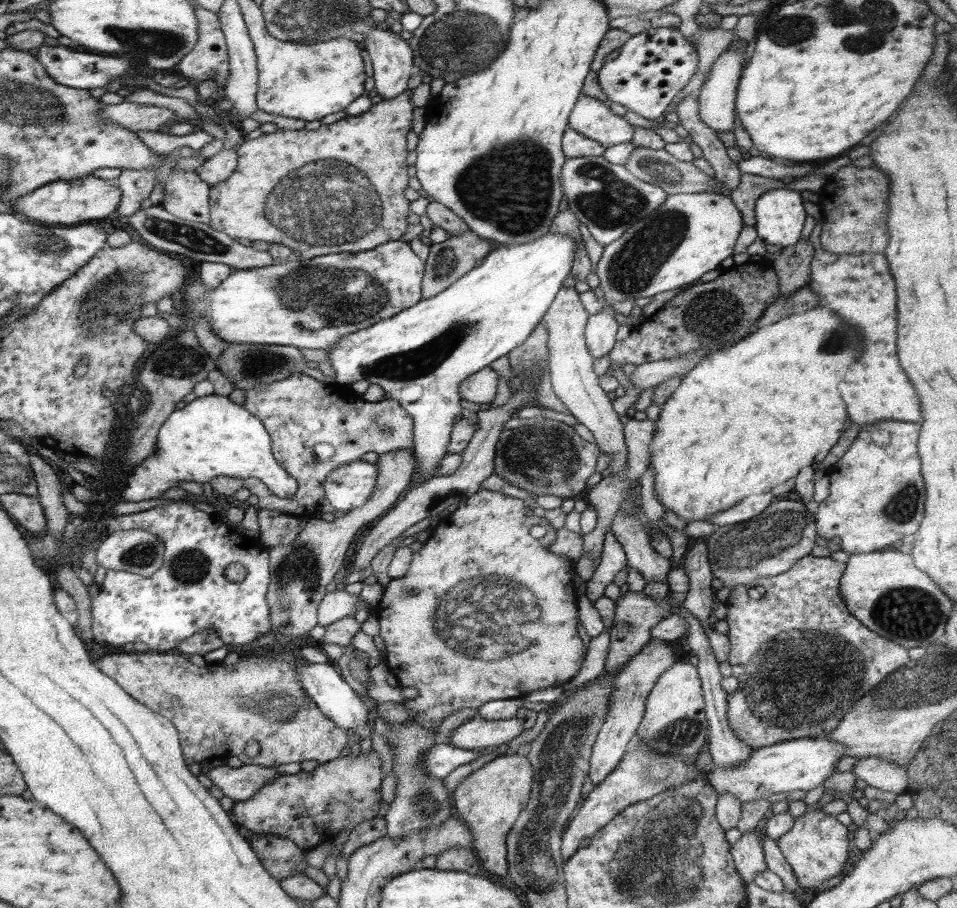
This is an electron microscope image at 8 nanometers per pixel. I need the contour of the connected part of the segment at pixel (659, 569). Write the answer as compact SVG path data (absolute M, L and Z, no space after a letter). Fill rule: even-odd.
M615 516L611 530L625 552L627 568L635 568L647 584L667 584L671 560L659 556L653 550L651 540L645 536L639 520L625 520L623 516Z

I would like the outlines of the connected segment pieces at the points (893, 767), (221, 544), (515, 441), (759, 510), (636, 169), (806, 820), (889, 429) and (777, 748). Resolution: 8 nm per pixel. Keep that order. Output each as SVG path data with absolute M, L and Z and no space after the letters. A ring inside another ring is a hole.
M865 758L857 762L851 772L867 786L885 792L895 792L897 796L905 794L909 784L909 774L905 764L897 764L895 760L887 760L887 758Z
M171 502L163 504L151 510L125 514L117 518L107 516L107 528L113 530L147 530L163 540L165 554L163 554L163 566L151 574L151 576L137 576L137 574L125 574L125 572L105 572L103 584L99 586L97 596L91 600L91 634L93 640L99 644L111 644L111 646L123 646L123 644L135 644L143 642L147 644L149 652L163 654L165 650L173 650L181 640L193 636L195 632L201 632L203 628L217 628L217 636L221 642L231 646L249 646L257 638L271 634L271 610L267 606L267 590L271 584L271 564L269 564L269 552L263 548L263 544L255 538L249 538L229 526L225 526L215 514L205 514L197 510L195 506L183 504L183 502ZM241 564L243 566L243 582L227 582L223 578L223 570L227 566Z
M539 420L527 428L511 428L499 434L499 442L495 446L495 464L493 474L503 478L515 488L521 488L535 496L555 496L555 498L581 498L587 490L585 480L595 474L597 458L601 450L597 444L589 444L581 440L573 428L563 422ZM525 478L533 484L525 484Z
M773 494L749 496L749 498L743 498L737 506L733 506L733 508L729 508L729 510L725 510L725 512L719 512L719 514L709 516L707 522L717 524L717 528L727 526L727 524L747 522L747 520L753 520L755 516L759 516L759 514L765 514L767 506L771 506L773 500L777 500Z
M635 148L623 166L633 176L663 188L669 196L699 194L707 192L713 184L719 184L715 178L703 174L697 166L693 166L693 162L681 162L665 150Z
M807 806L805 814L795 818L793 826L777 838L777 848L783 854L787 866L791 868L797 884L805 890L811 888L817 892L817 886L825 880L831 880L841 874L845 862L849 862L849 838L851 832L847 826L835 820L835 816L825 814L819 806Z
M873 422L857 432L857 438L841 454L829 472L829 496L815 510L817 542L825 544L819 536L835 540L837 546L851 554L883 552L891 548L891 542L901 540L905 534L915 534L925 512L925 484L921 476L921 456L917 452L919 424L911 422Z
M799 738L791 742L777 742L773 746L765 746L761 750L753 750L751 756L745 760L743 766L725 770L713 768L709 774L709 784L715 788L717 794L731 792L739 798L739 802L769 798L775 792L791 792L803 790L809 792L811 788L821 786L831 774L837 772L837 762L845 756L849 748L841 742L831 738Z

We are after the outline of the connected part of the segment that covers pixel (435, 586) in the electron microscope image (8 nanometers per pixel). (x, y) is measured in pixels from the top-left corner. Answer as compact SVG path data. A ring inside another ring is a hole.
M479 490L471 498L463 500L457 506L457 510L453 510L447 518L439 520L439 524L431 530L429 540L417 552L413 552L407 574L399 580L391 580L387 584L387 588L381 592L381 600L377 604L375 614L379 620L379 638L385 644L385 660L383 662L387 664L389 674L393 674L397 678L401 688L413 688L417 692L415 698L403 702L407 708L415 710L415 714L417 714L411 722L415 722L423 728L435 728L435 732L437 732L439 722L457 708L479 708L479 706L483 706L487 702L495 702L495 700L519 700L533 690L541 690L547 686L563 686L565 682L569 682L577 674L577 670L581 668L581 662L587 654L587 648L575 630L579 616L577 616L577 596L573 590L575 588L573 582L577 578L575 578L573 566L567 560L549 552L549 546L555 540L553 532L555 532L555 528L545 518L535 518L533 512L521 500L507 498L499 492ZM533 526L543 526L547 530L547 534L543 538L529 536L529 530ZM405 588L415 588L417 592L413 596L407 596ZM529 628L533 628L533 638L525 638L523 630L529 630Z

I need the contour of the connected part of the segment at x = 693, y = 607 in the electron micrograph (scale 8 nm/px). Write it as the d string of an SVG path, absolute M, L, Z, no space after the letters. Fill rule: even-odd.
M695 542L685 552L681 568L689 576L689 590L681 596L683 606L691 612L691 616L697 616L701 620L703 630L709 638L709 646L715 654L715 660L723 662L727 660L727 654L729 654L729 638L713 632L711 610L715 602L715 590L709 586L713 572L711 572L711 562L707 558L707 544Z

